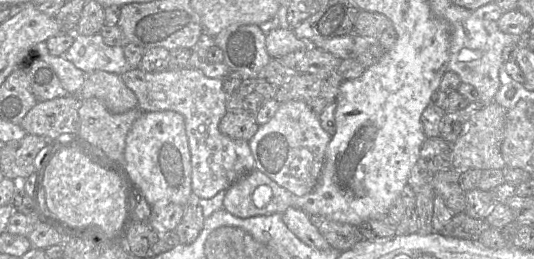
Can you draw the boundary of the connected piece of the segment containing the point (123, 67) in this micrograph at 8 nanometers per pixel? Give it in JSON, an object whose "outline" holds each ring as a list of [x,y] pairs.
{"outline":[[[101,33],[92,36],[74,35],[72,46],[62,54],[86,74],[105,71],[122,75],[132,69],[124,55],[124,47],[108,46]]]}

